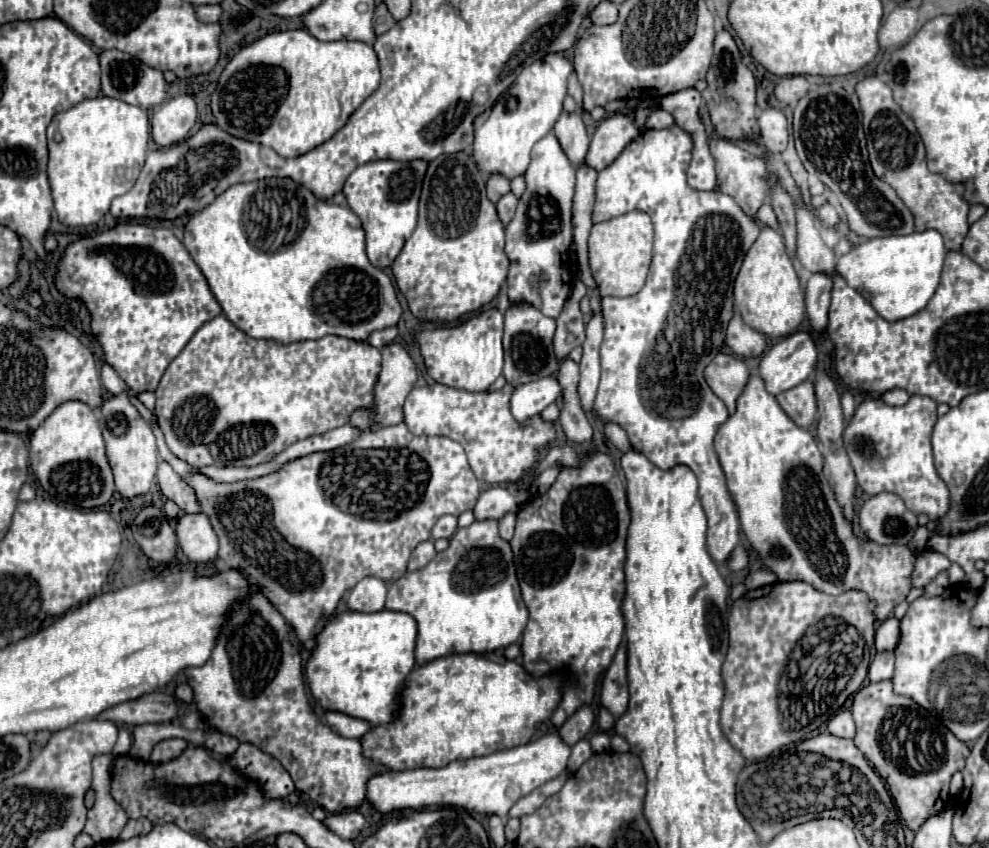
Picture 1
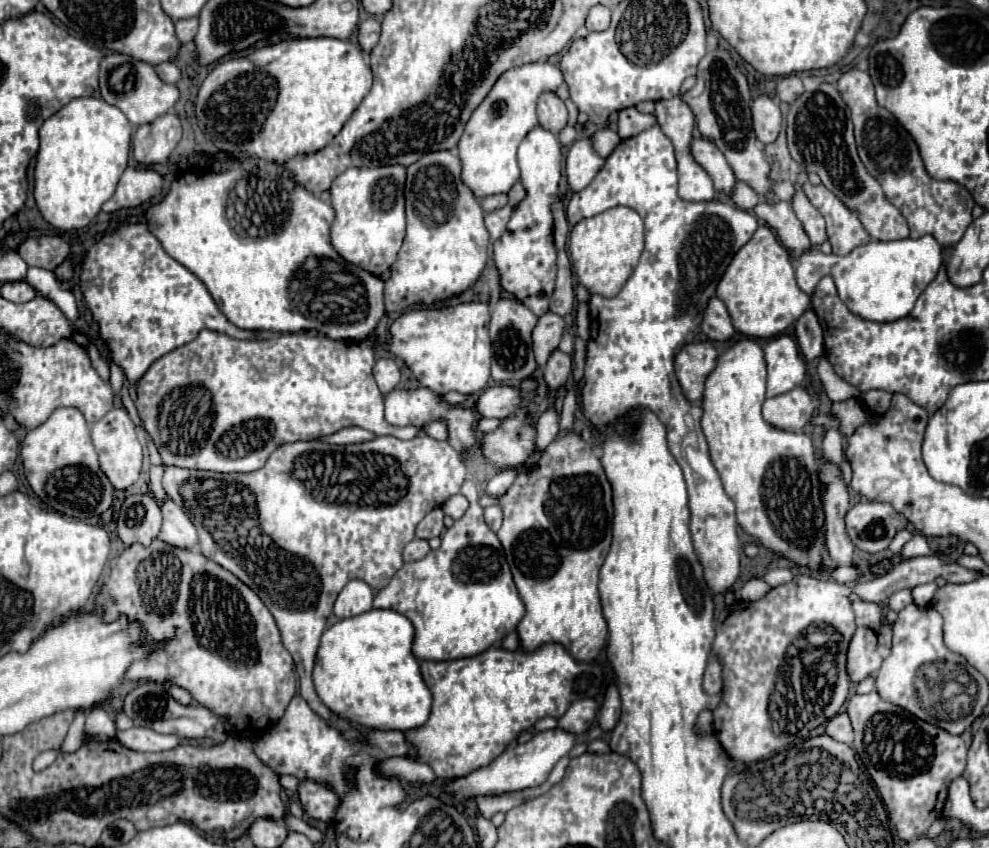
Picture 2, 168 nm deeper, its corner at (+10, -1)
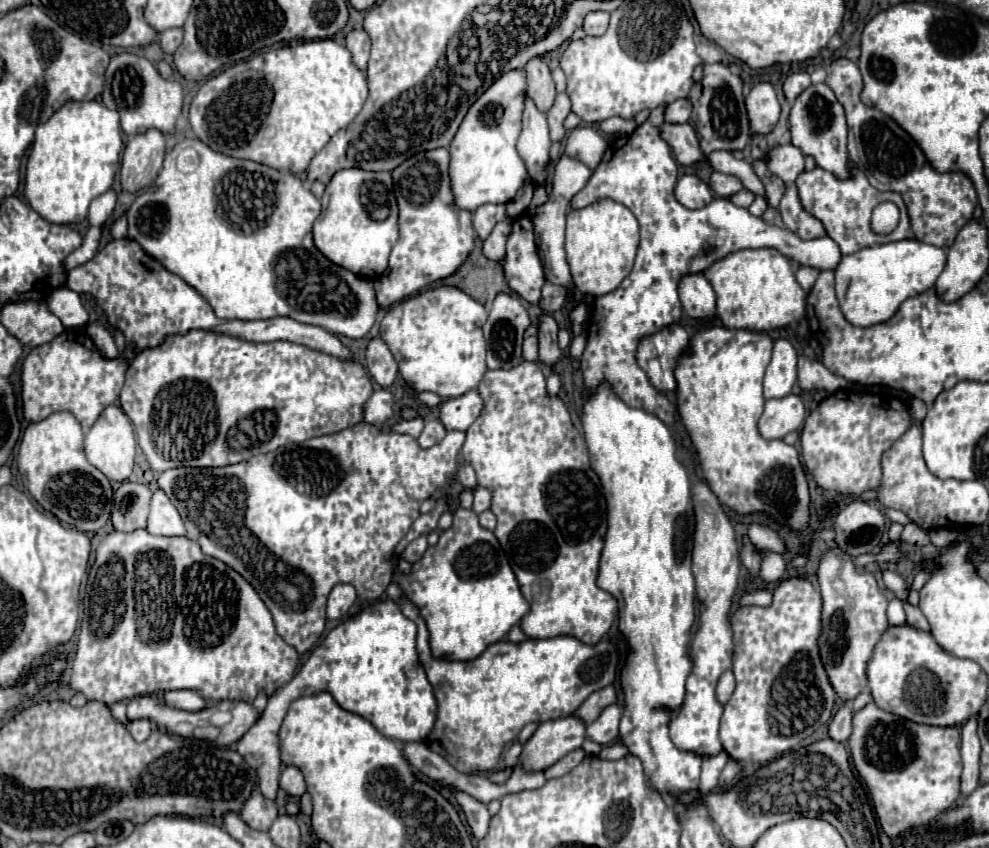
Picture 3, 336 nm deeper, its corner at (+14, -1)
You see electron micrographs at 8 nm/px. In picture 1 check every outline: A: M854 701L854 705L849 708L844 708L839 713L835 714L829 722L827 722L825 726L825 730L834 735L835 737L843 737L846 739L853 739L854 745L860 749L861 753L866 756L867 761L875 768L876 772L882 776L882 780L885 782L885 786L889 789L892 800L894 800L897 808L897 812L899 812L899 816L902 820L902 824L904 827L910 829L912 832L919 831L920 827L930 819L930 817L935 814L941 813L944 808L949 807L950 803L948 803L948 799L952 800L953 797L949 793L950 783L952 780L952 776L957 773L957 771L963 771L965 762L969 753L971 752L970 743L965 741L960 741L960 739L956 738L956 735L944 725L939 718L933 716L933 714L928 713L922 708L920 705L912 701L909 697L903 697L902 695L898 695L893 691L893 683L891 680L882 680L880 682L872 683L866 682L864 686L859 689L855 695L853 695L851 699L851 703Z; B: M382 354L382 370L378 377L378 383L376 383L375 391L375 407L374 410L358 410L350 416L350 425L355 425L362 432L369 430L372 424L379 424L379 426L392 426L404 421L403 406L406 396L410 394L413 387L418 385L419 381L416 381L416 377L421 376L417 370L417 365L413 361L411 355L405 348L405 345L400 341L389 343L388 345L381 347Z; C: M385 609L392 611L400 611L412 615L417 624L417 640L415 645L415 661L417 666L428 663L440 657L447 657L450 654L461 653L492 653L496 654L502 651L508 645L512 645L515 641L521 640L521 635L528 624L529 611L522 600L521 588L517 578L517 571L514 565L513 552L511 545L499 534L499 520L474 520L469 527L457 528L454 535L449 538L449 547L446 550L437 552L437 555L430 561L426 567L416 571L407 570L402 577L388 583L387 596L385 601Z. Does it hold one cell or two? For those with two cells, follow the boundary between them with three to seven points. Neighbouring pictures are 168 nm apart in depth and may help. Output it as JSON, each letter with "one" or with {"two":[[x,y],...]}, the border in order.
{"A":{"two":[[849,707],[855,725],[853,738]]},"B":"one","C":"one"}

